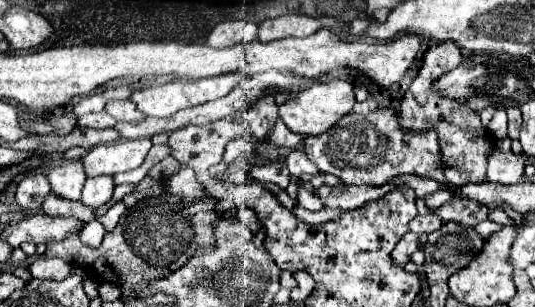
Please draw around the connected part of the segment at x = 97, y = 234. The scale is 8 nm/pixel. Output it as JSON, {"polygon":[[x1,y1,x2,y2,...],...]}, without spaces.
{"polygon":[[89,221,89,223,83,227,83,231,79,233,79,239,81,239,87,247,93,247,93,249,101,245,103,237,105,237,105,229,103,229,103,225,101,225,99,221]]}

